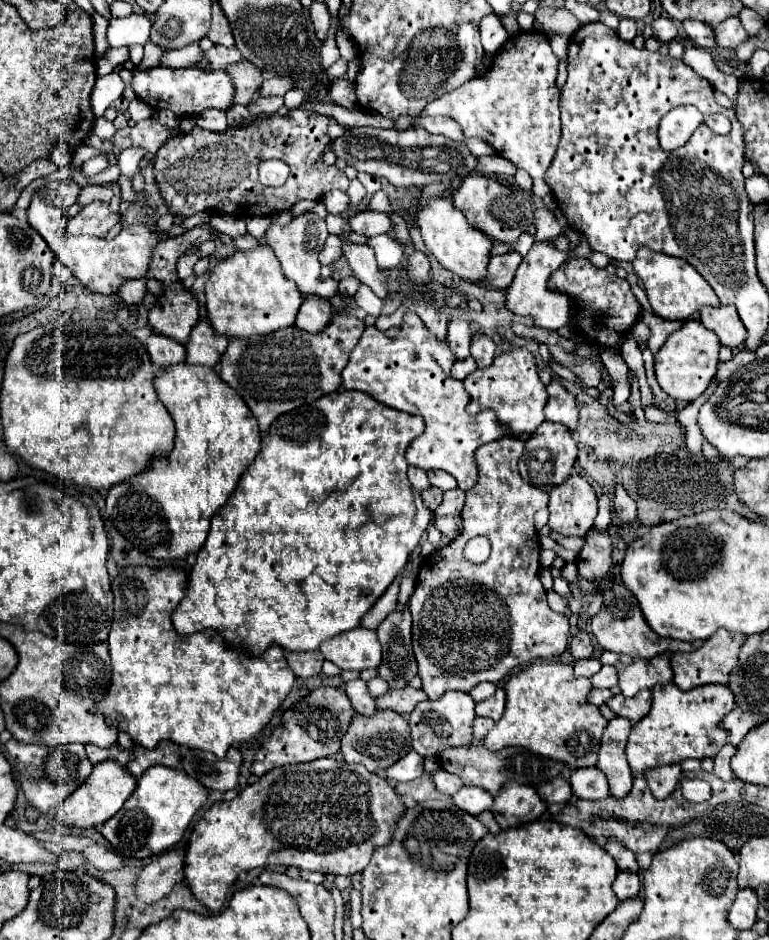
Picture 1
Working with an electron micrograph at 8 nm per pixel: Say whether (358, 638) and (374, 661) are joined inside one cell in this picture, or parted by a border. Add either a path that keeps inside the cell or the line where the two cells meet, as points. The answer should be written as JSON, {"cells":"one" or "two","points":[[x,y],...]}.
{"cells":"one","points":[[374,658]]}

